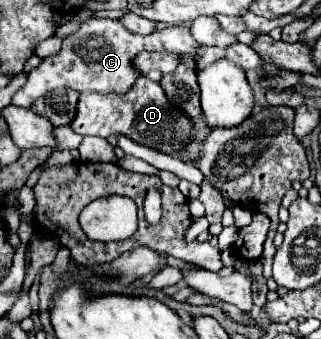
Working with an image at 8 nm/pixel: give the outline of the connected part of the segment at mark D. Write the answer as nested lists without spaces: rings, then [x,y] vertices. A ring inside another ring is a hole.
[[[140,77],[138,83],[132,87],[126,95],[100,95],[100,93],[82,93],[78,101],[78,113],[76,119],[70,123],[70,127],[80,135],[98,135],[98,137],[110,137],[110,135],[126,135],[134,143],[146,145],[150,149],[156,149],[160,153],[174,153],[186,147],[194,139],[196,127],[194,123],[184,117],[182,113],[168,101],[164,89],[150,81],[148,77]]]

